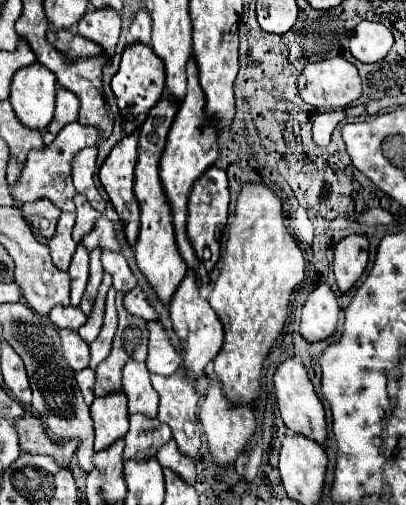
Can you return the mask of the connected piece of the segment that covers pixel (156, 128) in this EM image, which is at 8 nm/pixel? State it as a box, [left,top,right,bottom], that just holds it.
[135,95,187,305]

